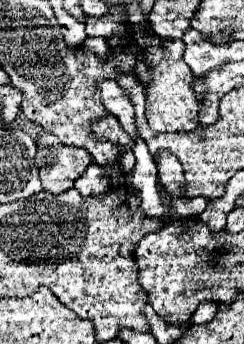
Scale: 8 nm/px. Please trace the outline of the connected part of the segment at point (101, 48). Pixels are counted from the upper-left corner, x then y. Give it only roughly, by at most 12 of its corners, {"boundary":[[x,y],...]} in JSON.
{"boundary":[[88,37],[82,45],[100,59],[108,57],[110,47],[104,37]]}

